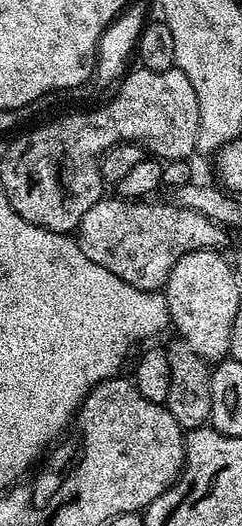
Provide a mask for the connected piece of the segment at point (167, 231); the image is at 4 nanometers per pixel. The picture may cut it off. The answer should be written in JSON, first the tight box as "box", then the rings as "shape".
{"box":[75,197,225,291],"shape":[[[102,197],[83,216],[75,231],[75,241],[81,250],[95,264],[107,268],[115,276],[119,276],[127,284],[140,290],[160,291],[175,264],[185,254],[196,250],[221,248],[225,242],[225,230],[217,222],[212,222],[208,213],[190,210],[184,206],[148,206],[145,200],[122,200],[120,197]]]}

